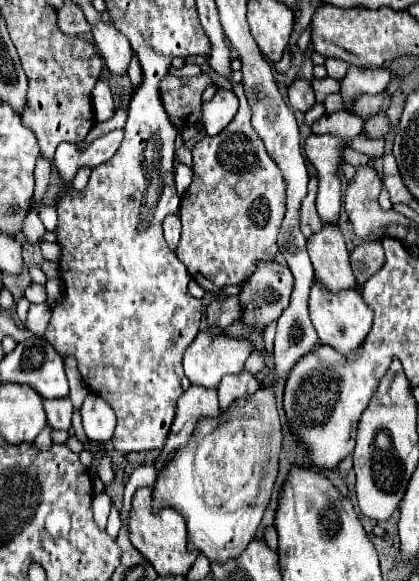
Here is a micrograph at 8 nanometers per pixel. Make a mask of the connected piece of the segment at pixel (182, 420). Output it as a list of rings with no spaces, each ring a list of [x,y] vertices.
[[[190,387],[176,405],[176,417],[174,423],[170,427],[166,445],[160,453],[160,457],[154,461],[156,467],[156,475],[162,473],[162,469],[166,467],[166,459],[172,451],[176,451],[180,445],[184,445],[192,431],[194,425],[200,417],[218,417],[222,411],[218,407],[218,397],[216,391],[208,391],[208,389],[200,389],[200,387]]]

